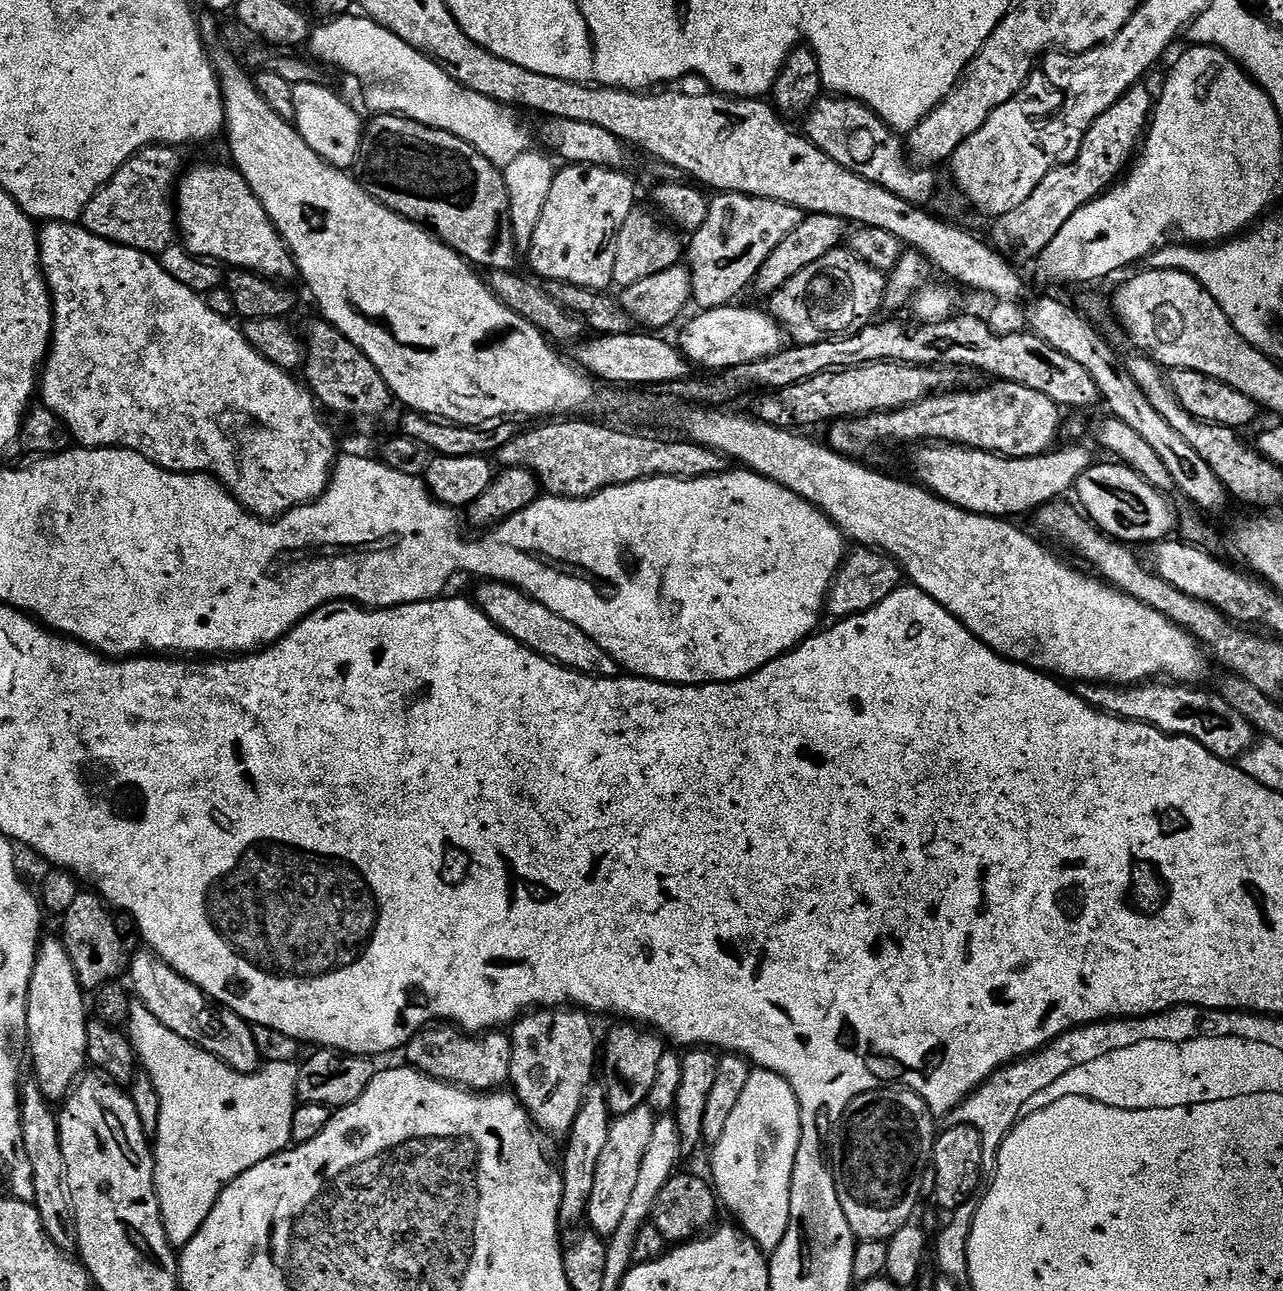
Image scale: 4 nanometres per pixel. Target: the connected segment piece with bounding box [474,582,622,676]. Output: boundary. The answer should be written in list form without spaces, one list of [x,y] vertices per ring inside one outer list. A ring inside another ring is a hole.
[[[484,582],[474,595],[475,603],[481,612],[485,612],[495,622],[497,628],[502,629],[508,636],[512,636],[519,644],[525,644],[532,652],[545,656],[547,660],[569,668],[572,672],[581,672],[583,676],[619,676],[622,669],[620,663],[590,634],[582,634],[574,622],[566,622],[566,618],[558,618],[554,610],[546,610],[542,602],[531,600],[525,592],[514,588],[510,584],[499,582]]]

